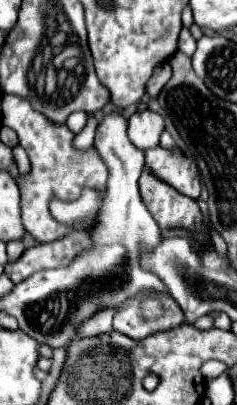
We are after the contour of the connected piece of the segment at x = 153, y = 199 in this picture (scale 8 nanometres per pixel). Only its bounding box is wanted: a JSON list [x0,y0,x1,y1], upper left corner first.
[140,170,202,232]

